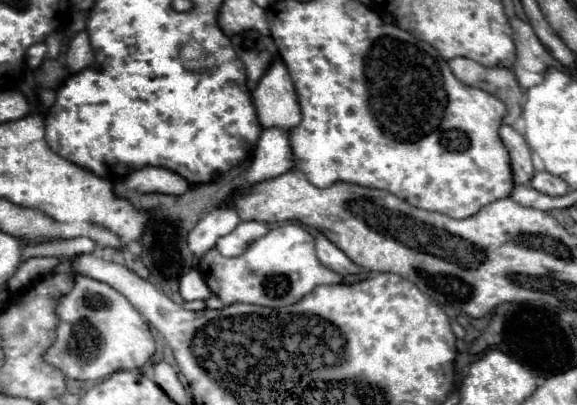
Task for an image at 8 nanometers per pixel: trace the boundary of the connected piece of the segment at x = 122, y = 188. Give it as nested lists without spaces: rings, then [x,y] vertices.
[[[144,167],[134,173],[130,173],[120,183],[114,183],[114,195],[116,197],[128,197],[130,191],[138,193],[166,193],[166,195],[182,195],[188,191],[188,183],[162,167]]]

